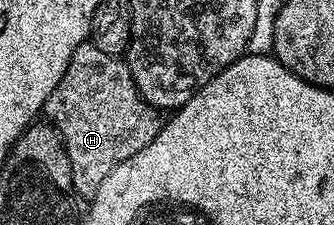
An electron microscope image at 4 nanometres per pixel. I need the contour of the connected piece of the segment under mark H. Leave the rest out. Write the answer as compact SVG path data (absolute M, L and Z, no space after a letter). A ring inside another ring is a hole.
M90 42L73 50L73 58L69 58L69 66L65 66L61 82L57 82L57 90L49 94L45 116L63 139L71 163L73 186L81 198L95 196L101 182L105 182L121 162L133 158L137 150L145 150L164 126L164 121L159 120L160 109L141 98L126 59L105 54L105 50L97 50Z

